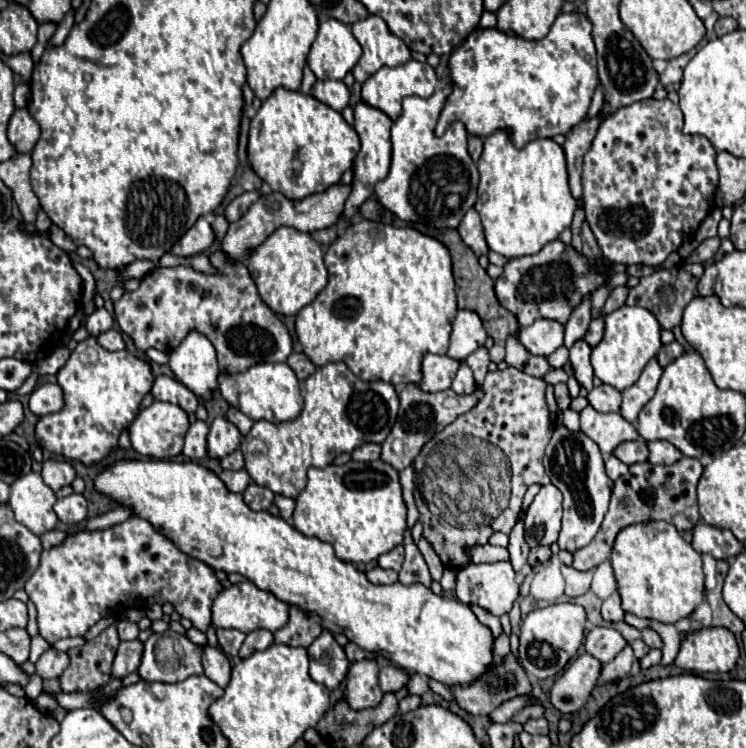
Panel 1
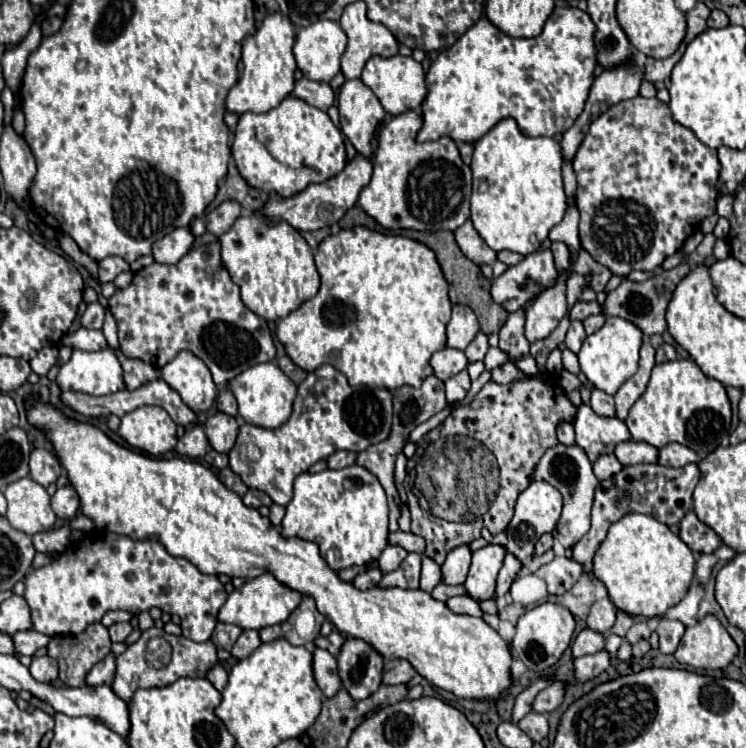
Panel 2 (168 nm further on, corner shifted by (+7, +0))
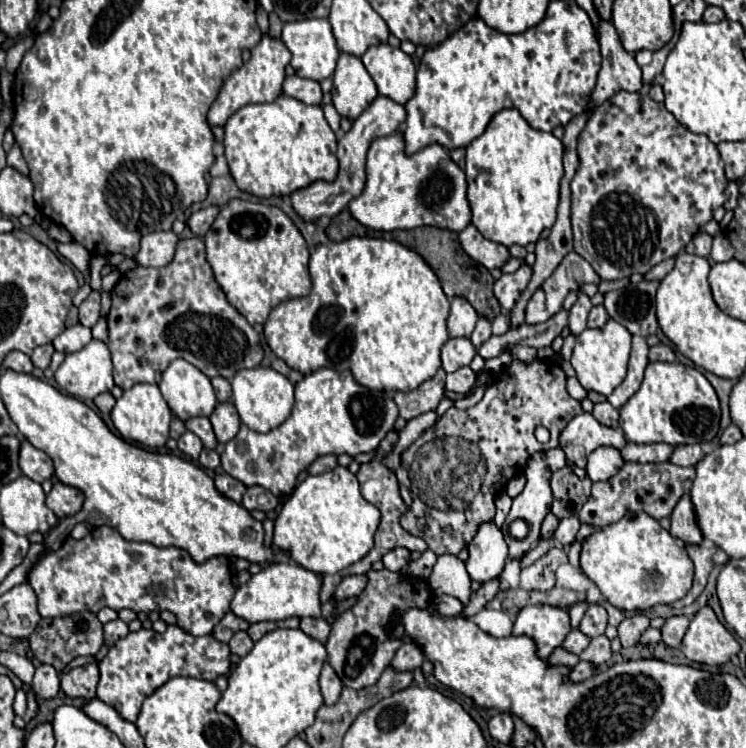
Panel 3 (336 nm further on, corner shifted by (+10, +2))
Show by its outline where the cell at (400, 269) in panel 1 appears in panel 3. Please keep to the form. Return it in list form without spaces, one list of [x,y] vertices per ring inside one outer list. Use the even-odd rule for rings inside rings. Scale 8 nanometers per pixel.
[[[350,237],[344,239],[340,243],[336,241],[328,241],[324,245],[318,245],[316,251],[310,257],[310,275],[312,275],[312,291],[310,295],[302,297],[302,299],[290,299],[280,303],[278,307],[274,307],[274,311],[268,315],[266,323],[264,323],[264,339],[268,343],[268,347],[274,351],[276,357],[280,357],[282,361],[286,361],[288,367],[308,375],[320,367],[330,367],[336,371],[346,371],[350,369],[354,379],[372,389],[372,391],[402,391],[408,393],[412,389],[416,389],[420,383],[432,379],[436,375],[436,371],[440,369],[440,349],[442,345],[450,339],[448,335],[448,327],[446,327],[446,319],[450,313],[450,303],[440,287],[438,277],[434,275],[434,271],[430,269],[430,265],[414,251],[406,249],[404,245],[400,245],[398,241],[388,241],[388,239],[368,239],[368,237]]]

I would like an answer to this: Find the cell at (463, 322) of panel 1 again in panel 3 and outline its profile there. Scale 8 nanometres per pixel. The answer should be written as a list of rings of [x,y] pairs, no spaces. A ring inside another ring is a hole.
[[[454,297],[448,317],[450,337],[470,337],[476,321],[478,321],[476,309],[464,297]]]

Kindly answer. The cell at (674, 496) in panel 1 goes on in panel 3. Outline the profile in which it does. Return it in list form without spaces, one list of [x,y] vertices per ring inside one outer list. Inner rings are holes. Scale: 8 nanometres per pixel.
[[[624,463],[622,471],[608,479],[606,483],[594,483],[588,503],[578,513],[582,523],[592,523],[596,527],[606,527],[620,521],[628,511],[646,511],[654,519],[670,517],[678,499],[690,491],[694,481],[694,467],[678,467],[674,463]]]

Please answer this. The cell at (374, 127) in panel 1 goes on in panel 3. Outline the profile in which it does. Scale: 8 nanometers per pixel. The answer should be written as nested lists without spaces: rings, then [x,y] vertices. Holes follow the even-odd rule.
[[[344,51],[340,53],[332,83],[332,103],[342,117],[356,119],[378,95],[362,59]]]

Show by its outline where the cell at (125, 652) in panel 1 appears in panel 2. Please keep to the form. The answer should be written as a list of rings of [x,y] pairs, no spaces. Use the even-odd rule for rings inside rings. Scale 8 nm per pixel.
[[[109,653],[103,661],[99,661],[89,673],[87,673],[87,685],[111,685],[115,677],[115,655]]]

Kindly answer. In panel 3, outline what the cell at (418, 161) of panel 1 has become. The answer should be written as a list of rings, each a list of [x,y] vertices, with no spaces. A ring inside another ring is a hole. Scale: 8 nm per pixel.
[[[400,133],[374,139],[366,157],[364,191],[348,203],[352,217],[376,231],[414,229],[422,225],[462,231],[470,223],[466,175],[442,145],[428,145],[414,155],[404,153]]]

